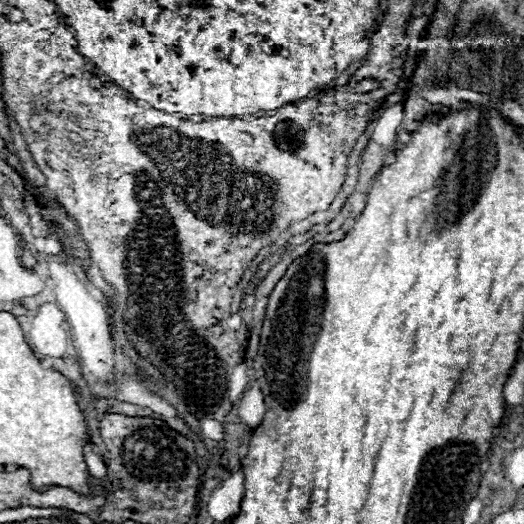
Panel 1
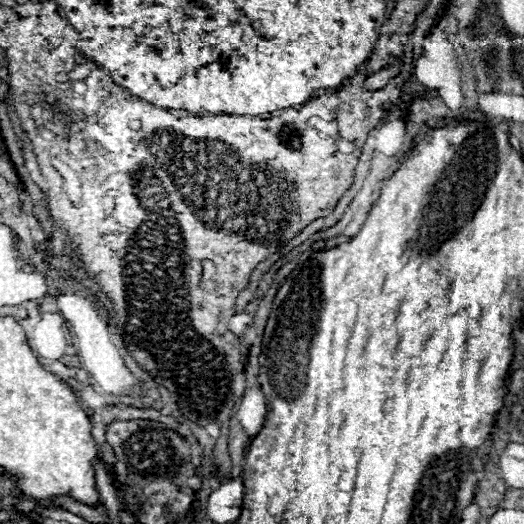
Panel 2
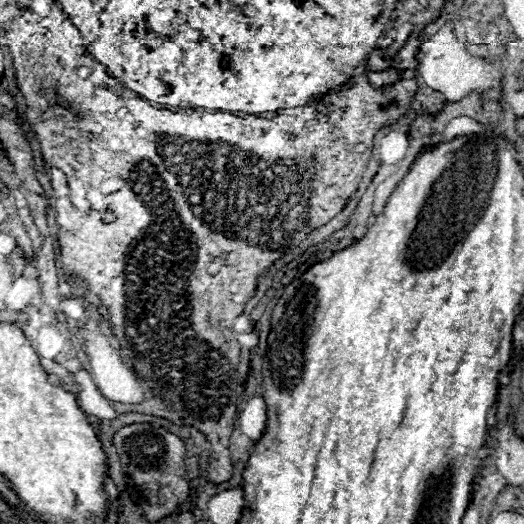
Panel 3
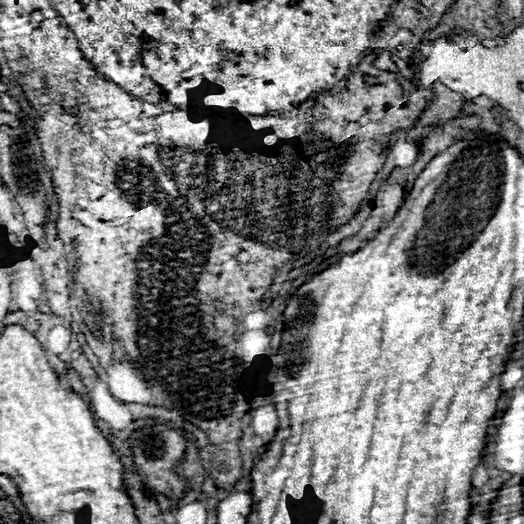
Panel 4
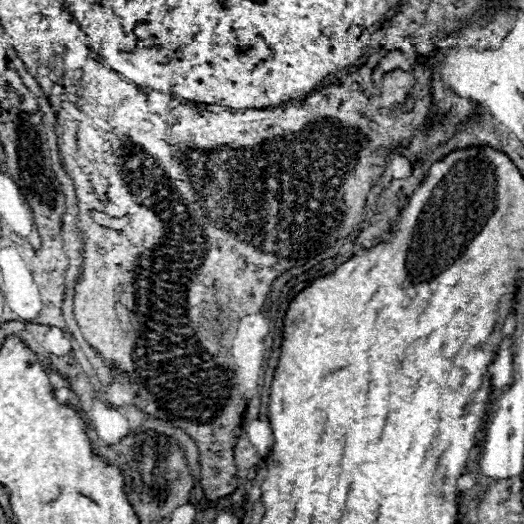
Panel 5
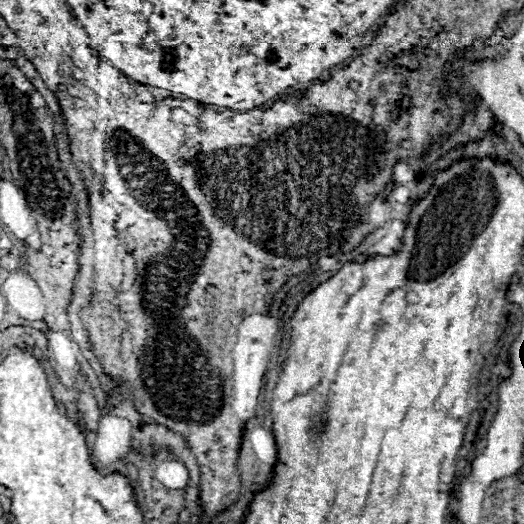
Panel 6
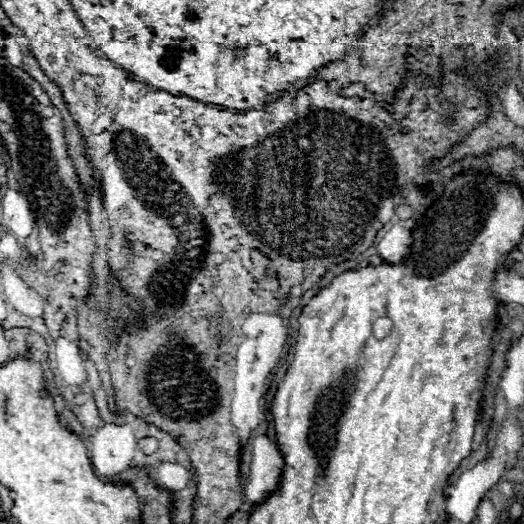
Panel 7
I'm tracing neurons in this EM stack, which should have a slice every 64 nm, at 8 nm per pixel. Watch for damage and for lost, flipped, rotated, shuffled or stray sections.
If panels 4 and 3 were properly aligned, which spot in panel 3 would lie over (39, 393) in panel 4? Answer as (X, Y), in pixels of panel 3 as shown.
(31, 397)

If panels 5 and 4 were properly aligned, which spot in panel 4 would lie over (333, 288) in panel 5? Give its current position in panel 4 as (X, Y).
(341, 284)

